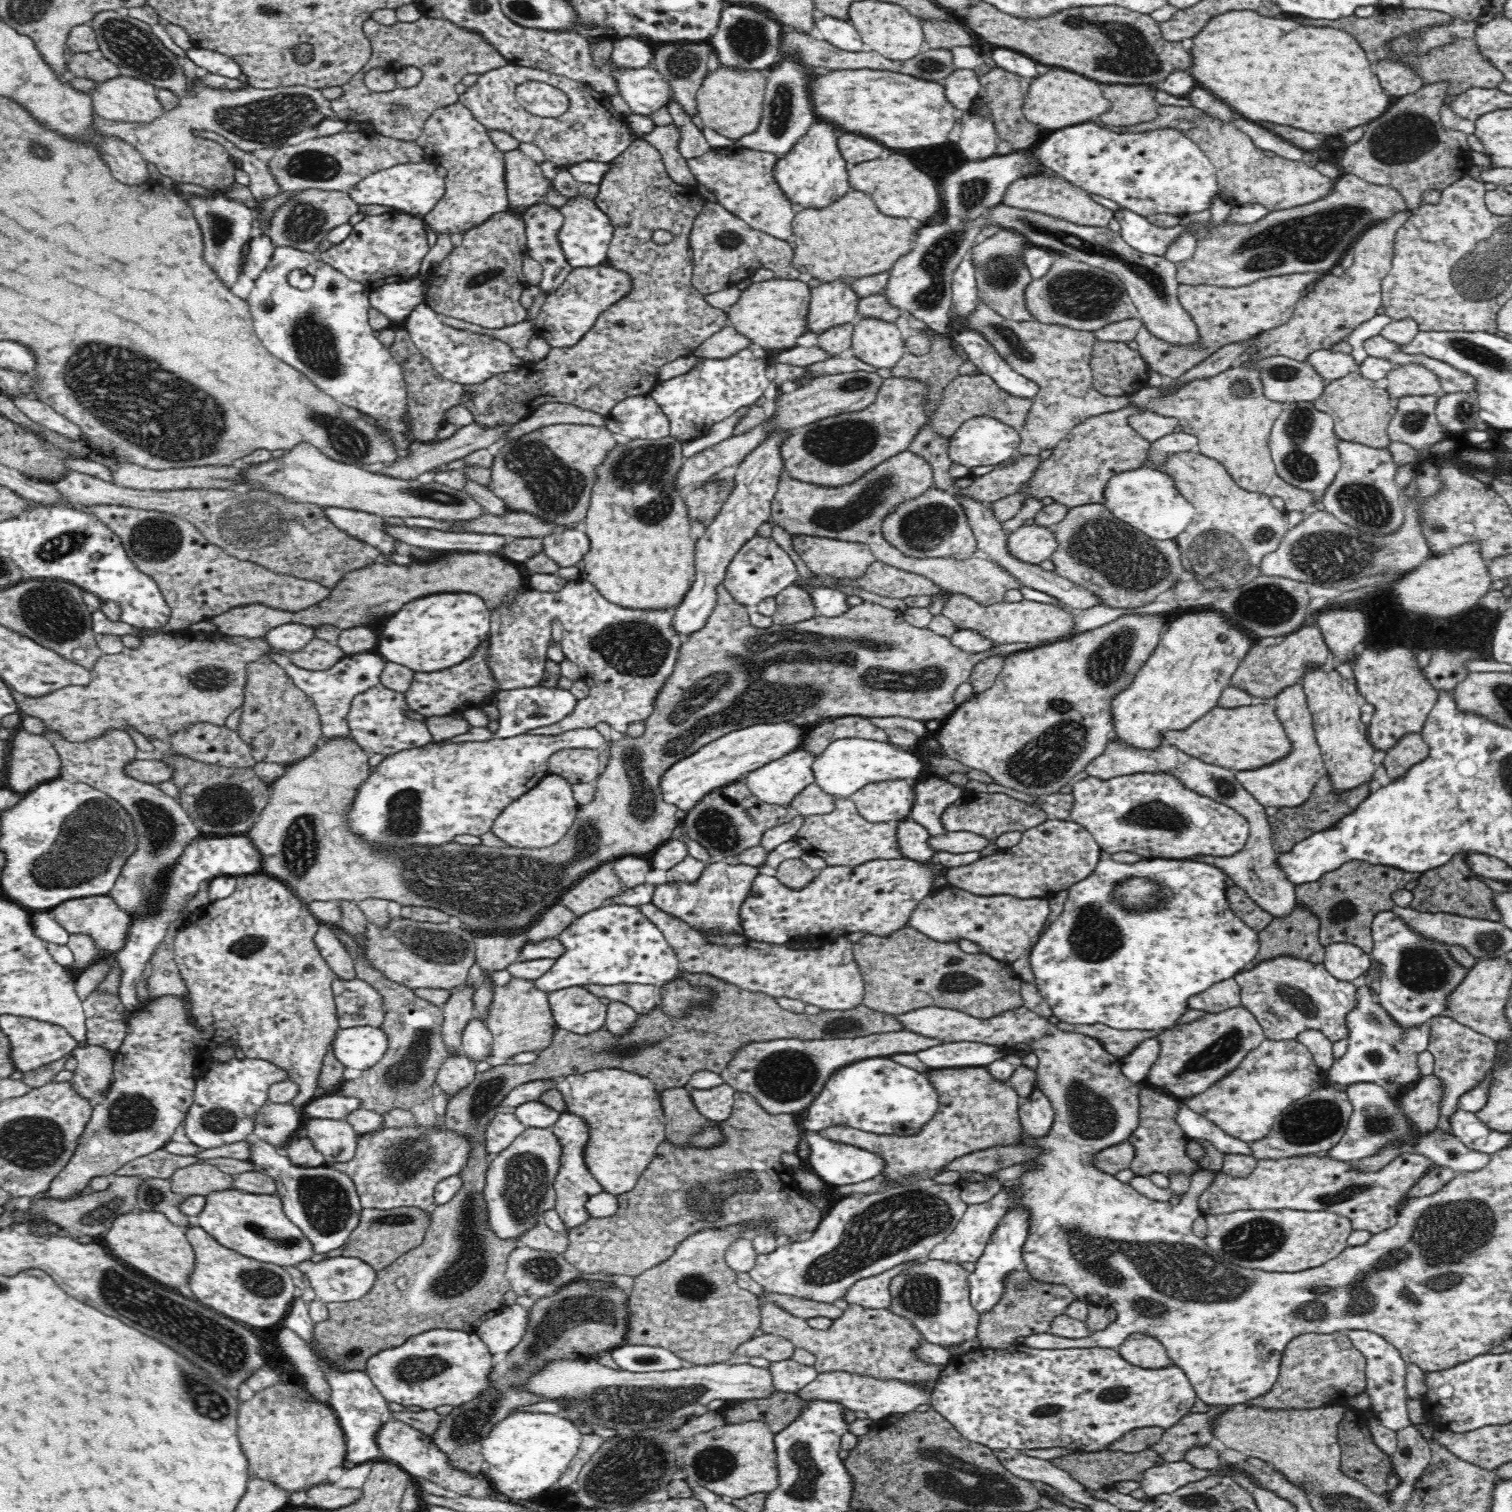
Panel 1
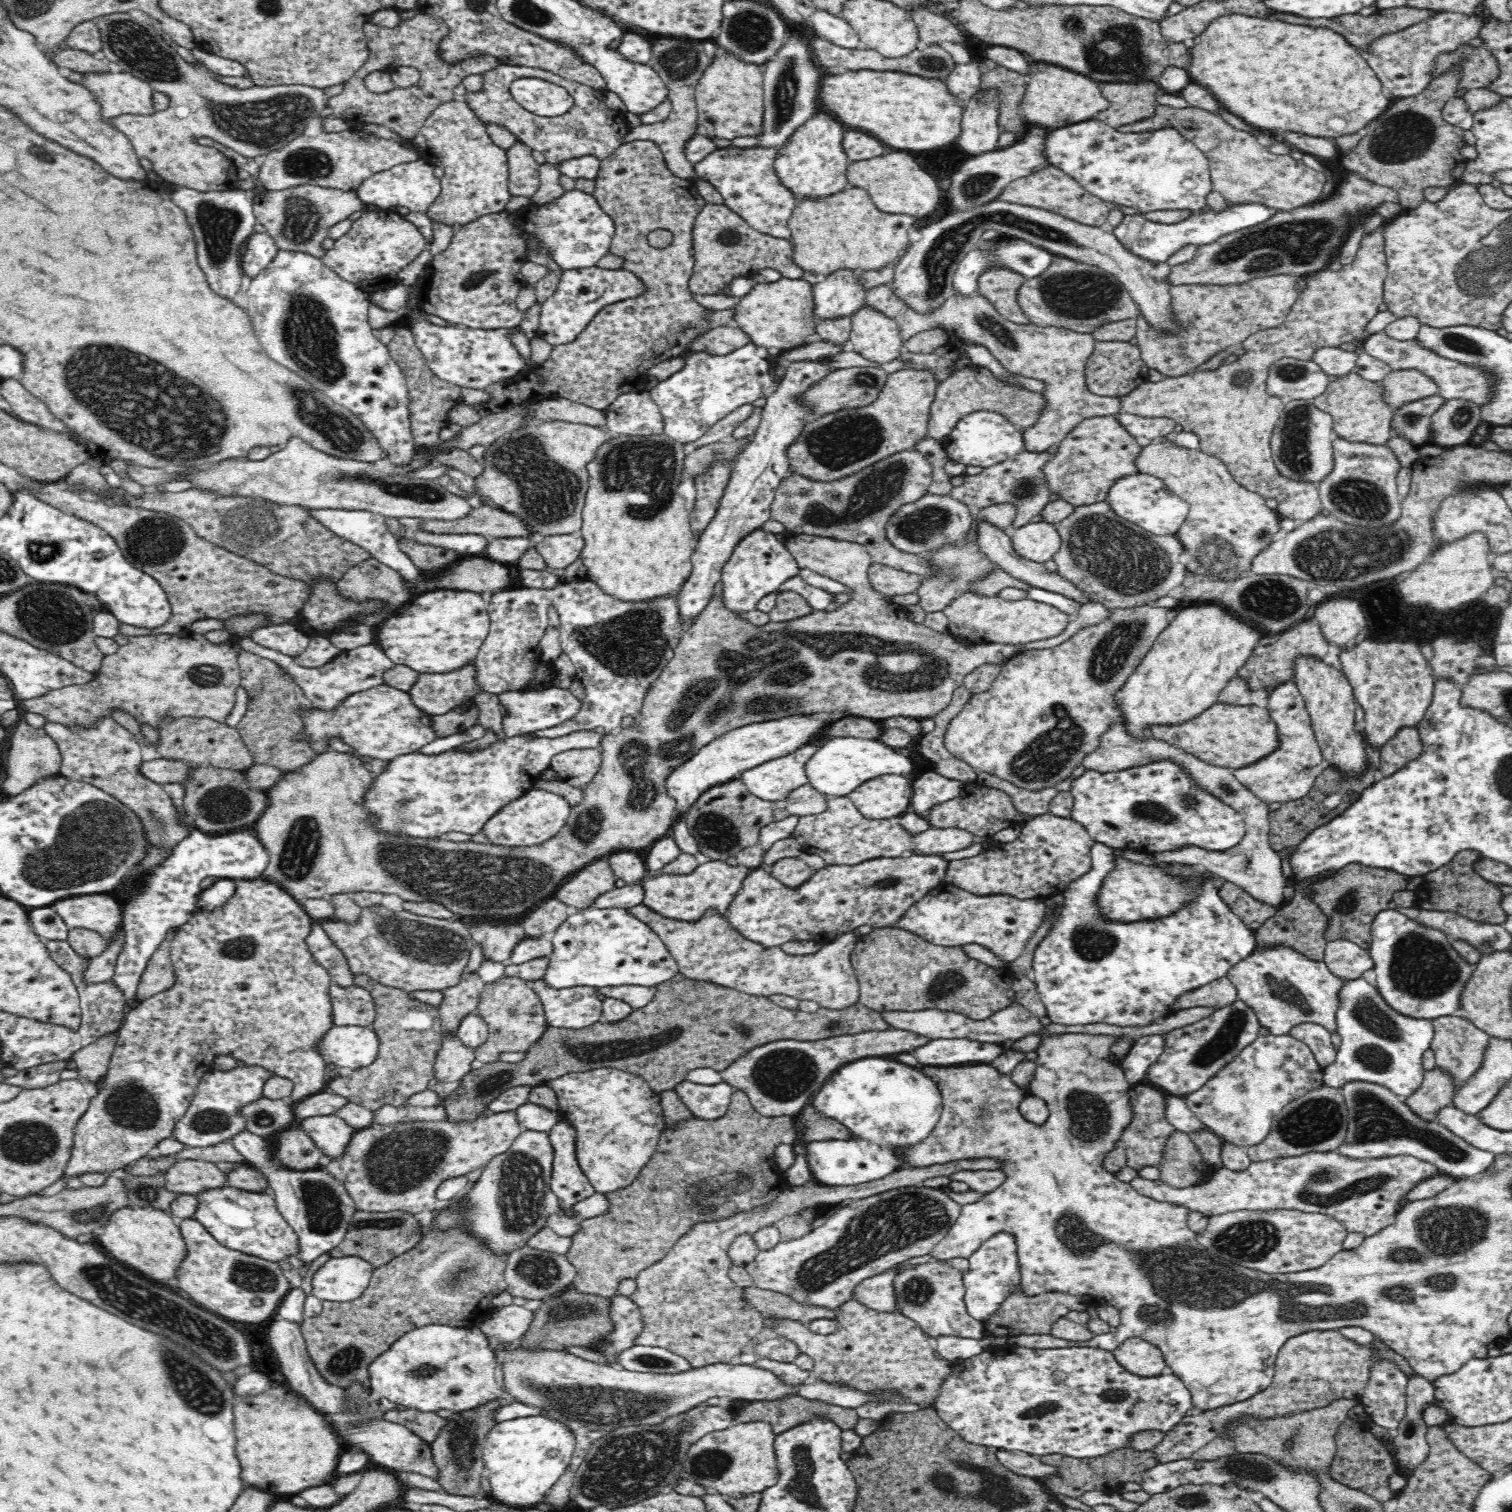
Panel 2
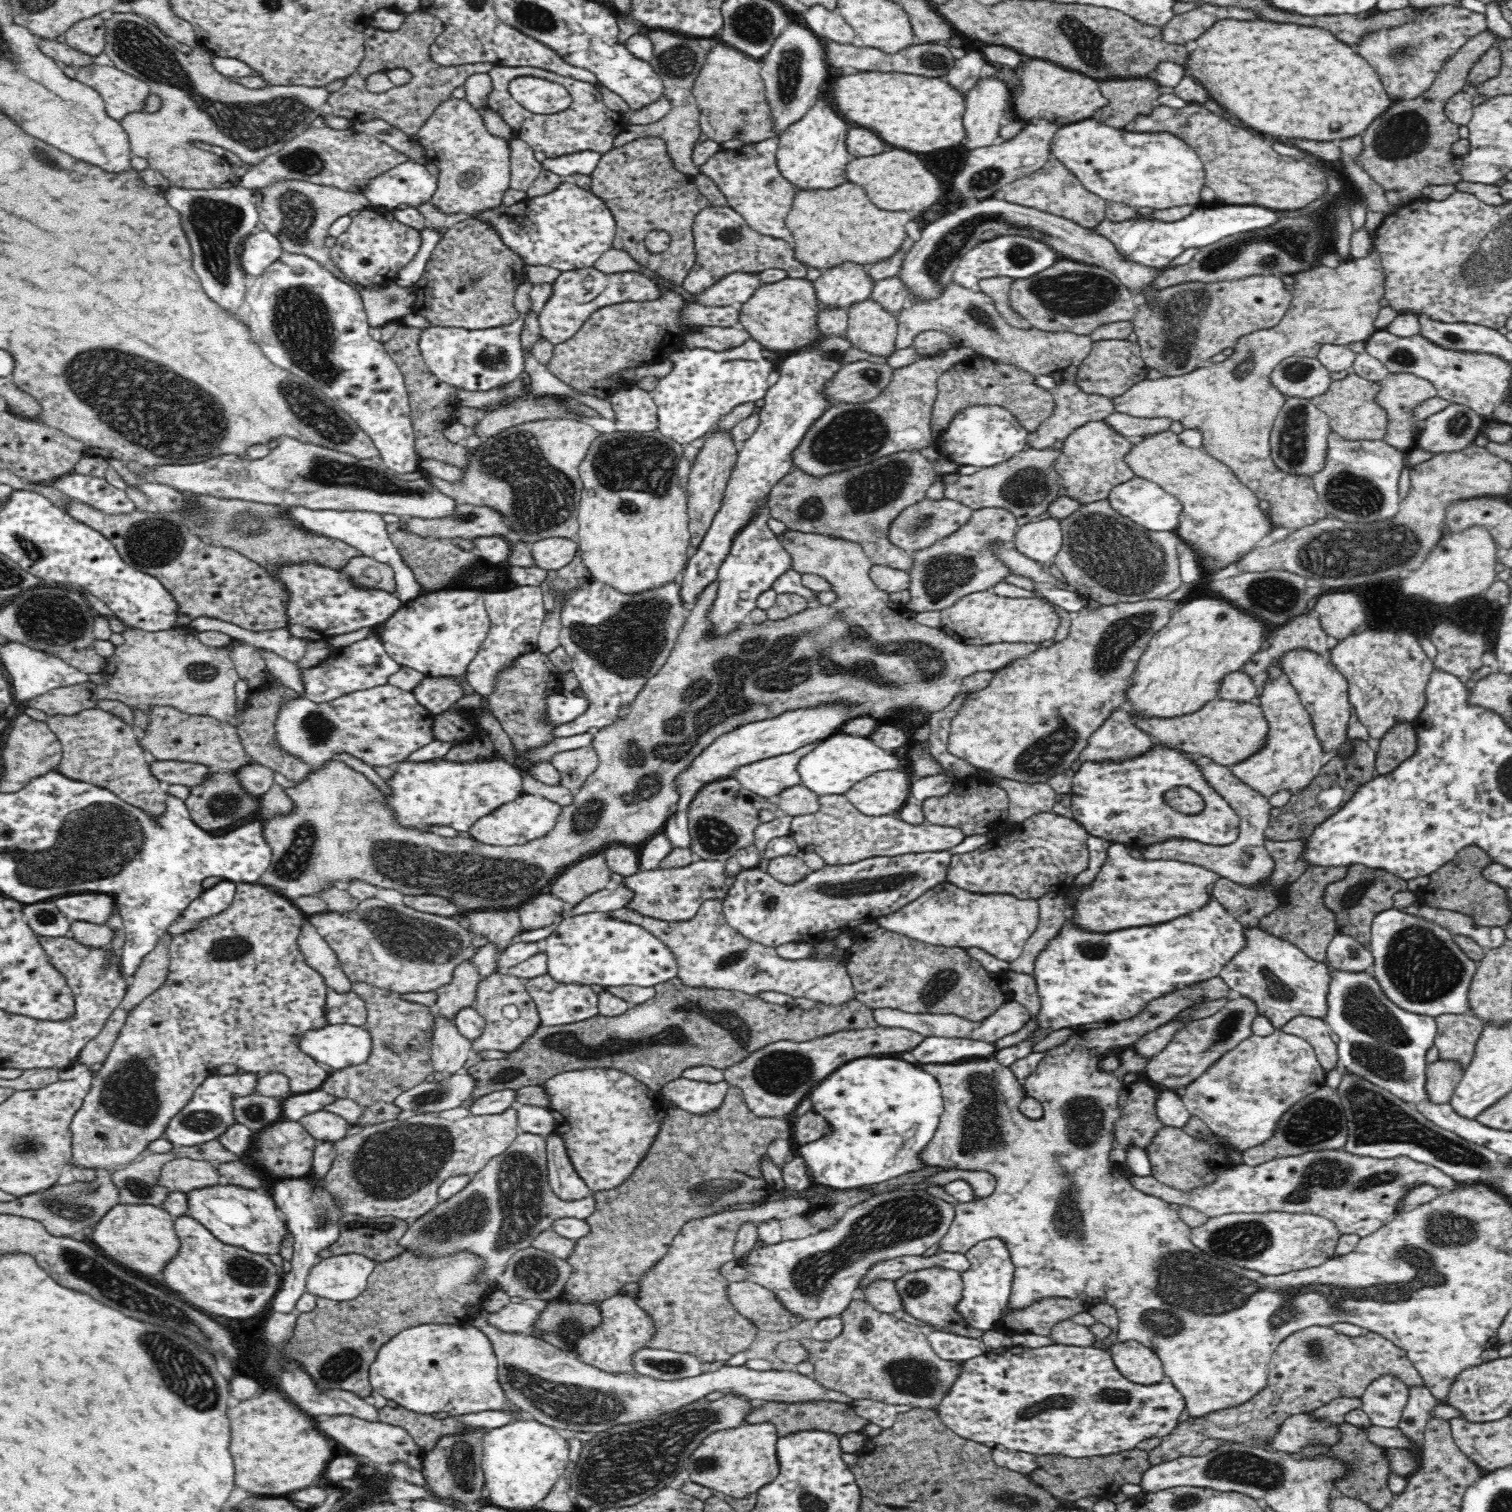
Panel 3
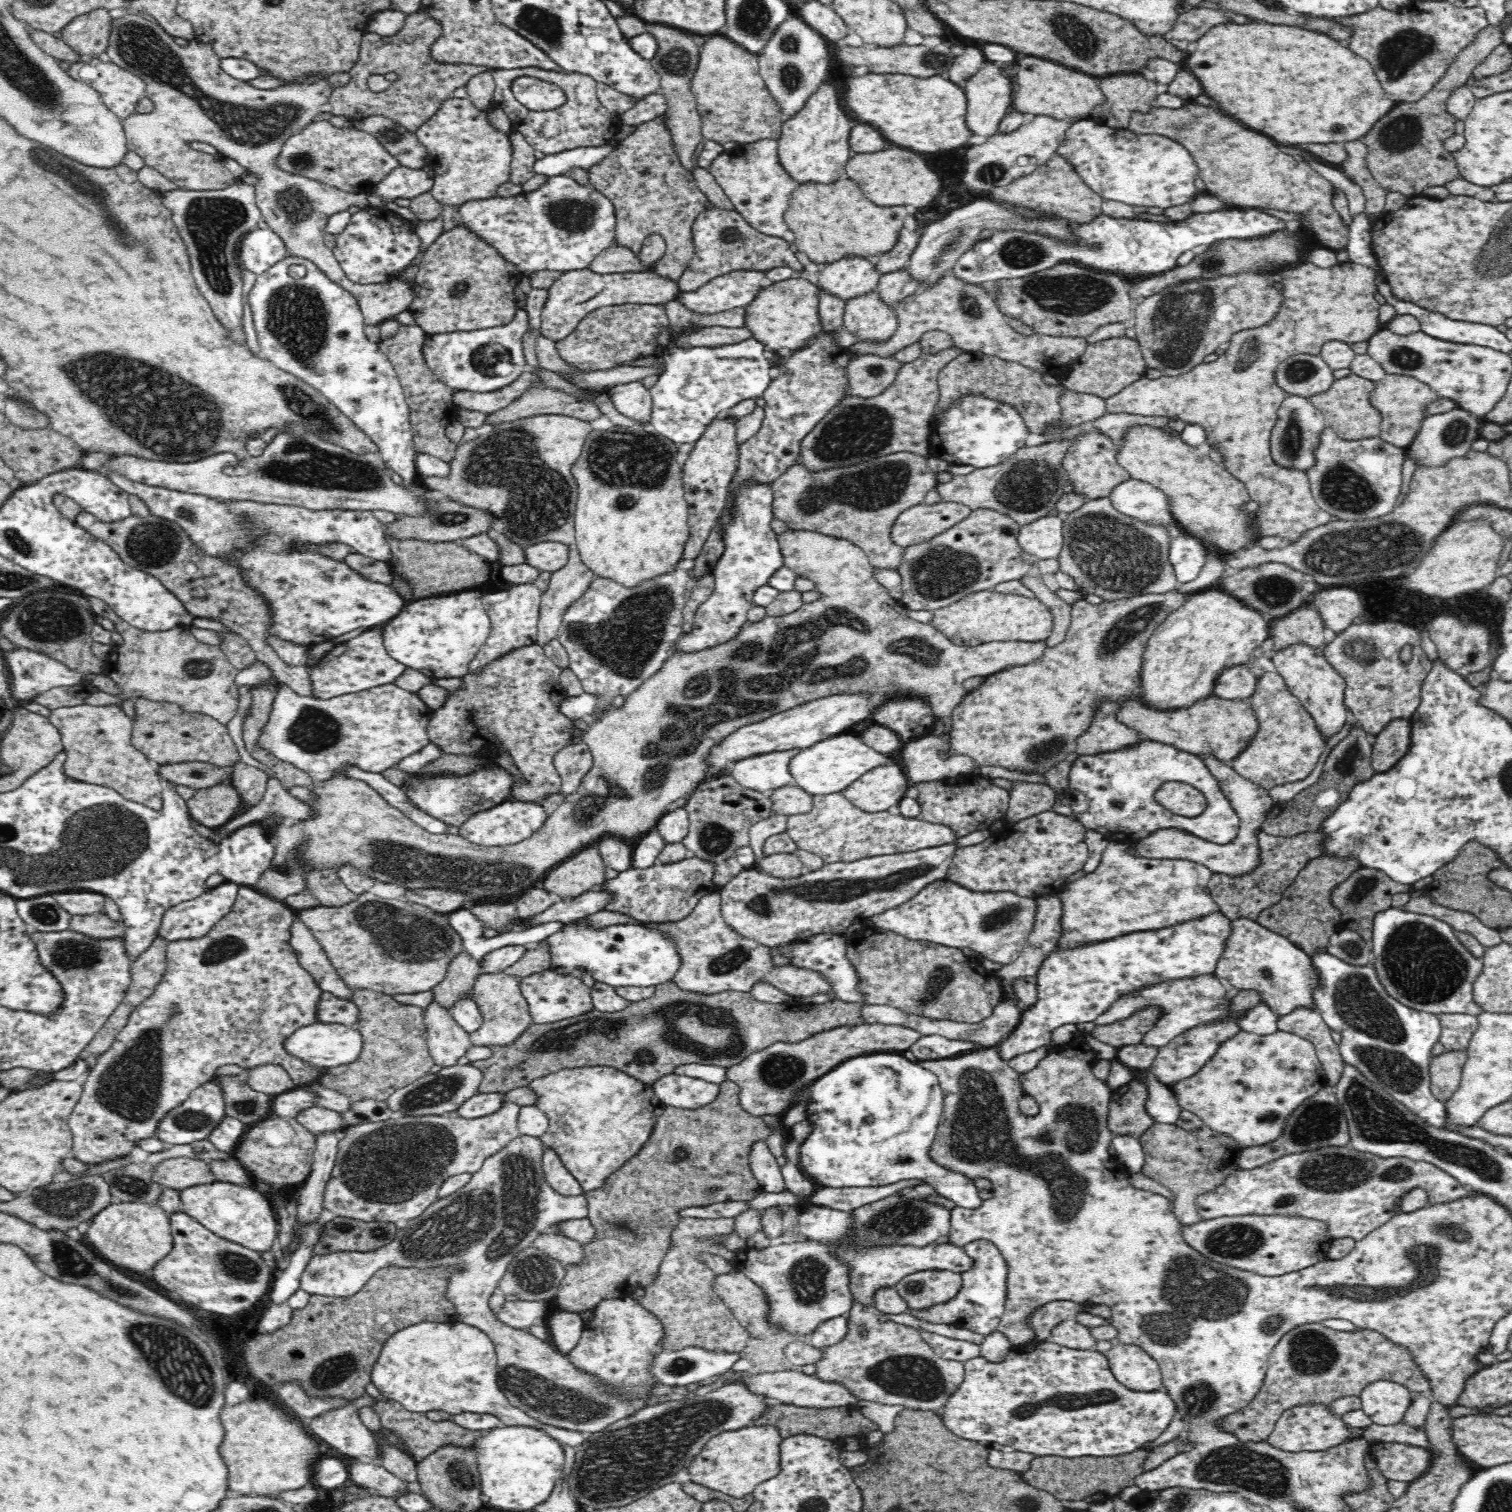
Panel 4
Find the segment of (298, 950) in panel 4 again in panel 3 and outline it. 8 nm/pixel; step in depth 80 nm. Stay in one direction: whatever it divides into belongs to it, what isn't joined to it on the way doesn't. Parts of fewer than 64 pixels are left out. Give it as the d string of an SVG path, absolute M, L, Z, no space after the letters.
M308 920L302 925L297 943L306 962L324 977L328 987L336 992L351 990L353 982L342 970L337 952L330 948L329 943Z

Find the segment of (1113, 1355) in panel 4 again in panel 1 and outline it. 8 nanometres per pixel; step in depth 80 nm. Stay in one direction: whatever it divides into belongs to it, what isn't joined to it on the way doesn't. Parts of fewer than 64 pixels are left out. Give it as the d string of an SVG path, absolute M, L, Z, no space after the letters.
M1129 1334L1120 1346L1119 1353L1134 1366L1144 1369L1158 1369L1173 1363L1166 1347L1149 1334Z

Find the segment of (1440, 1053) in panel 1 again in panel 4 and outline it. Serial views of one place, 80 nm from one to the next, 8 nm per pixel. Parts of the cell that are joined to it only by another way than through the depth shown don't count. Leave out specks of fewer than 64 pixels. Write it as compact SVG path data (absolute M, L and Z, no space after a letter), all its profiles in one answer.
M1456 1013L1437 1014L1436 1017L1440 1021L1439 1043L1444 1046L1444 1052L1466 1053L1479 1025L1477 1015Z

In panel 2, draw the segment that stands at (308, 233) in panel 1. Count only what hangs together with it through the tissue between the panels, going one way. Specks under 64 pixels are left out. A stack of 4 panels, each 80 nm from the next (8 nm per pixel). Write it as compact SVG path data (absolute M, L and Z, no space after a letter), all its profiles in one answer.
M306 185L281 191L266 190L257 198L253 211L257 222L264 226L279 249L308 253L322 259L327 251L322 248L322 242L326 240L329 228L358 210L364 211L365 205L354 191Z

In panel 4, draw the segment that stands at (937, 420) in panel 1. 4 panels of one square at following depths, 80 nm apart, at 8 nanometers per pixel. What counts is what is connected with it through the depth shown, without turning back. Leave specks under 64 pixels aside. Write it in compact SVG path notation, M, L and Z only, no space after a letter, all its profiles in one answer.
M966 351L939 372L939 398L934 416L940 420L941 414L956 406L962 397L982 395L994 401L1016 407L1029 433L1042 435L1049 427L1054 427L1062 416L1058 398L1062 394L1062 384L1048 385L1041 379L1038 371L1016 362L1006 362L990 355Z

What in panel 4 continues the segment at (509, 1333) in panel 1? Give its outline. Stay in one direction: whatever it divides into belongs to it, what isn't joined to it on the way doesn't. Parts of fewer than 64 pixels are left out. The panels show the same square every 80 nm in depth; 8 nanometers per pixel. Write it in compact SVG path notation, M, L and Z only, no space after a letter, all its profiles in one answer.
M516 1300L506 1302L495 1316L510 1328L528 1330L534 1324L543 1323L547 1314L547 1308L542 1302Z

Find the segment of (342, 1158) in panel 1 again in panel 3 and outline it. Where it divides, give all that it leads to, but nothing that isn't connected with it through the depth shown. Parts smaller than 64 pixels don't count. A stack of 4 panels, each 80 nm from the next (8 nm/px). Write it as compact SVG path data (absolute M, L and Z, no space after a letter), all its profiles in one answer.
M328 1110L307 1114L299 1121L317 1142L330 1143L332 1146L352 1129L348 1121Z

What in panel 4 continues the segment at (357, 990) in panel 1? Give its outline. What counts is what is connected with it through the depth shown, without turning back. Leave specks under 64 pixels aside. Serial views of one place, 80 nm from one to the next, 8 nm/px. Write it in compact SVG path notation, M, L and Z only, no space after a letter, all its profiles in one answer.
M323 992L317 1006L317 1019L326 1024L353 1026L359 1019L359 1008L350 998L338 998Z

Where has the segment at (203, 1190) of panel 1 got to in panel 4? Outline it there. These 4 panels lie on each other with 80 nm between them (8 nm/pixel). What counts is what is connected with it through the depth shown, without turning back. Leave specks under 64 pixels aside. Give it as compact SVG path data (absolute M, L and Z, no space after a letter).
M186 1157L166 1159L157 1164L152 1180L166 1189L179 1191L216 1181L207 1161Z

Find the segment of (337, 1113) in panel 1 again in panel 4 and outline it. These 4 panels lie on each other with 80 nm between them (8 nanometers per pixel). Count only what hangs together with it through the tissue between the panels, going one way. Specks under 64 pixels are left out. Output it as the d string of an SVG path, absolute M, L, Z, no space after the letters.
M294 1088L273 1097L272 1114L285 1119L297 1118L303 1110L317 1105L317 1094L305 1088Z

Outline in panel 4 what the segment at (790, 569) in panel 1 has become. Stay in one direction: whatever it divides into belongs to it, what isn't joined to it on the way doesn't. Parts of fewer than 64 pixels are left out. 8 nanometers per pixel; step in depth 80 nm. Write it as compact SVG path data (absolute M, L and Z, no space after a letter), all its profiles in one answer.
M752 483L735 494L733 521L723 530L726 552L712 572L715 578L714 592L698 608L692 632L682 634L670 653L674 649L685 652L704 650L734 638L747 621L747 612L754 606L753 596L758 587L769 584L770 577L785 566L777 534L770 527L773 519L772 500L770 485L762 483Z

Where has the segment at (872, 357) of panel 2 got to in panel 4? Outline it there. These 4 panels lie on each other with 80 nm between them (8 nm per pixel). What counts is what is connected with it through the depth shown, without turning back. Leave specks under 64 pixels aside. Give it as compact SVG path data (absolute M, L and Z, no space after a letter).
M875 291L846 302L844 329L856 337L856 342L884 344L897 327L897 316Z

